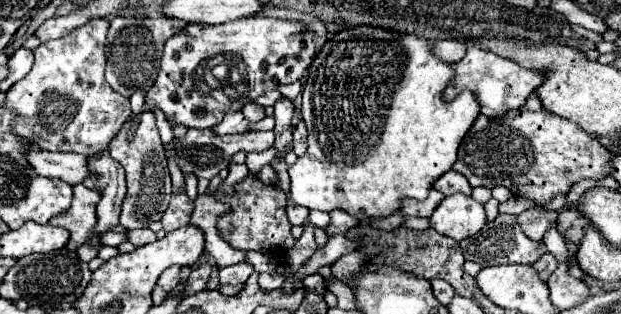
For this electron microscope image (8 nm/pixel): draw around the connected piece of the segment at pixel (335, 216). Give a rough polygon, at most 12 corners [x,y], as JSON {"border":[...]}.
{"border":[[330,211],[326,235],[342,235],[358,225],[352,215]]}

